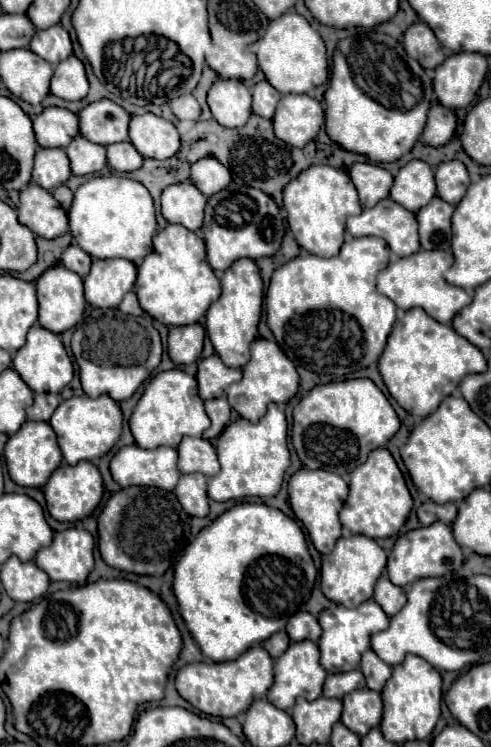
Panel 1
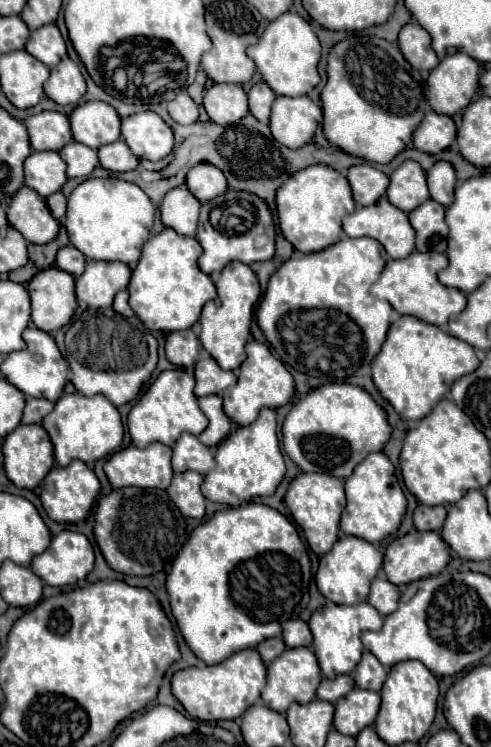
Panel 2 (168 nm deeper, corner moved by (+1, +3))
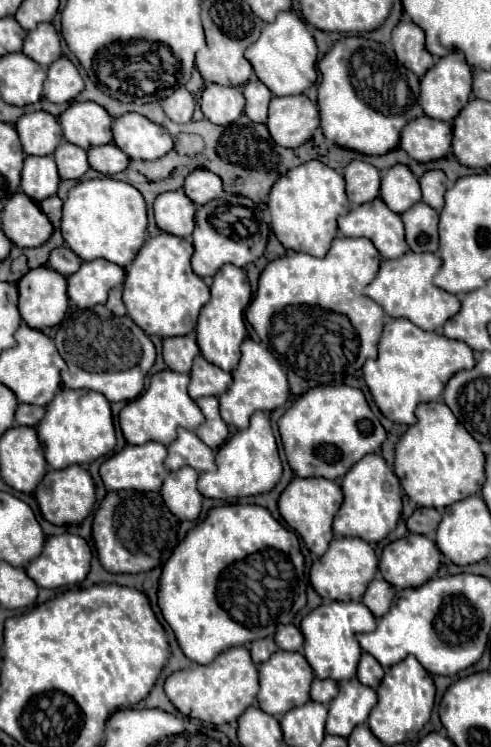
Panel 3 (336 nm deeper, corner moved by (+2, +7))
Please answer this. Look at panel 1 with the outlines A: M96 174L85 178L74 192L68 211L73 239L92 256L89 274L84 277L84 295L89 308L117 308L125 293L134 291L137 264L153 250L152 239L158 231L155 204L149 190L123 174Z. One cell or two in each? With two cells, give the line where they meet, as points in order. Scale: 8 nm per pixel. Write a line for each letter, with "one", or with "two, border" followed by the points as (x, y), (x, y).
A: two, border (92, 257), (124, 257), (136, 264)

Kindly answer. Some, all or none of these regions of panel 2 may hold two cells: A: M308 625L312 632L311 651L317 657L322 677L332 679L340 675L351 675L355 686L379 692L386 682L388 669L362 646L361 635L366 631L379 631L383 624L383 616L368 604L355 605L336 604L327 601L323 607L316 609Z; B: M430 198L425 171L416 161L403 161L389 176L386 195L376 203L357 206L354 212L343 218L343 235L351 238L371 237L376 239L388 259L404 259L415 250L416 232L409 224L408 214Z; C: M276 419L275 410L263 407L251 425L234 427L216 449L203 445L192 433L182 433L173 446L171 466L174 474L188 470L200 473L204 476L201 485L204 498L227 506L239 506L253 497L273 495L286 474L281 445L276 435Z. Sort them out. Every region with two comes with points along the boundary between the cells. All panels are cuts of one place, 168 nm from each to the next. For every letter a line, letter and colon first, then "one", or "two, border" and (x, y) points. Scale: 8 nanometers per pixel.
A: two, border (364, 649), (359, 663), (353, 669), (352, 674)
B: two, border (384, 196), (396, 207), (407, 214)
C: two, border (214, 449), (215, 467), (204, 476)

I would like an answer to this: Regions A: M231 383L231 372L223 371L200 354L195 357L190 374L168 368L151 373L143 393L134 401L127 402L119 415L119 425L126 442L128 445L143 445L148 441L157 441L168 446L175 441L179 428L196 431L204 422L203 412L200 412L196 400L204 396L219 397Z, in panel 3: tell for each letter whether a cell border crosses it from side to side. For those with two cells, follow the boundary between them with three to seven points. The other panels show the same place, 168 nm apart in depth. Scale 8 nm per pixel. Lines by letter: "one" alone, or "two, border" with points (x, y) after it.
A: two, border (190, 374), (187, 393), (195, 400)

